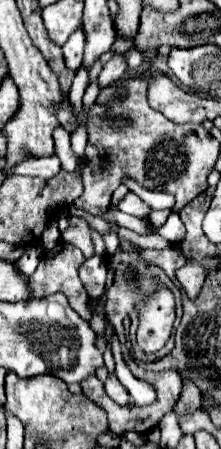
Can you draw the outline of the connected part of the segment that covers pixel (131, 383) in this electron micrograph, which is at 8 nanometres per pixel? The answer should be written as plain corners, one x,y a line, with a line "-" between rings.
116,340
116,346
112,346
112,352
114,352
114,360
116,360
116,376
118,376
120,384
132,396
132,404
134,406
148,406
148,404
156,402
156,388
152,388
152,384
148,384
144,380
134,378
132,372
128,370
128,366
124,364
118,340

